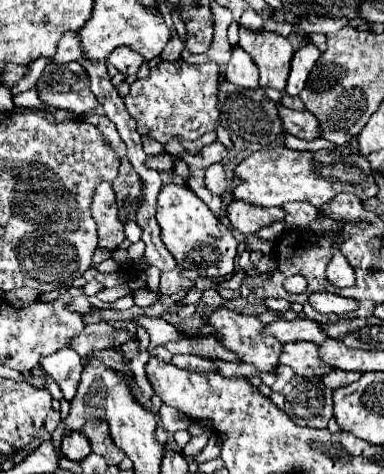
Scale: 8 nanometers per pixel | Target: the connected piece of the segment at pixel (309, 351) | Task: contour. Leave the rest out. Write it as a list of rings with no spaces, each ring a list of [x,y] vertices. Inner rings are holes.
[[[303,341],[283,345],[279,363],[291,367],[299,377],[321,377],[333,369],[317,357],[315,343],[303,343]]]

